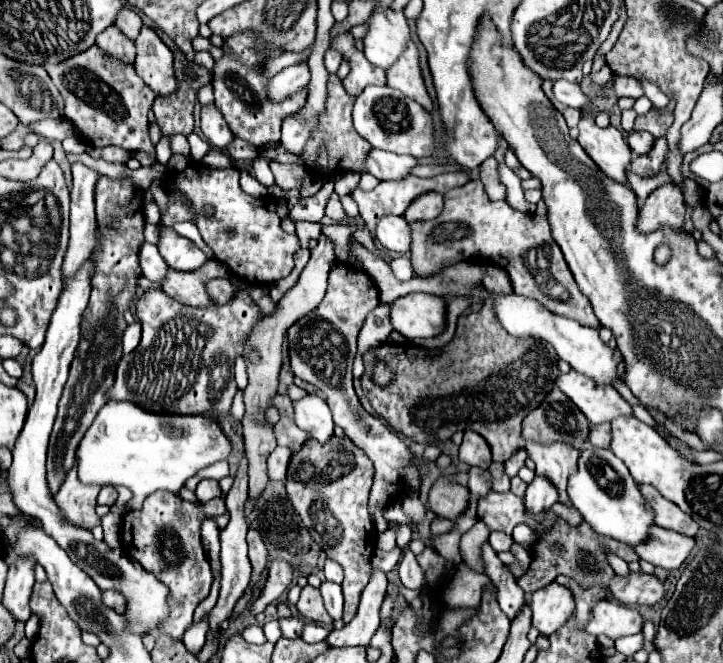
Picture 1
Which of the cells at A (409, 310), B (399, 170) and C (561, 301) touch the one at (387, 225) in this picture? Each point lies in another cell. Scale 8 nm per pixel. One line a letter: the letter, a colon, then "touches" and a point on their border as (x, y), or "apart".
A: apart
B: apart
C: touches (411, 237)

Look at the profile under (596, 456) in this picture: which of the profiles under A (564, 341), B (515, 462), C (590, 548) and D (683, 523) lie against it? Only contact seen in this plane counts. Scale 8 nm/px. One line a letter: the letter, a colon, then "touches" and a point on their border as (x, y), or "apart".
A: apart
B: apart
C: touches (607, 536)
D: touches (647, 503)

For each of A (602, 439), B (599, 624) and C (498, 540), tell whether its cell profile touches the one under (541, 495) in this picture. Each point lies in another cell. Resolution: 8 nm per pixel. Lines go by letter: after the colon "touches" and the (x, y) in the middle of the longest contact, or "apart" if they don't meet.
A: apart
B: apart
C: apart

